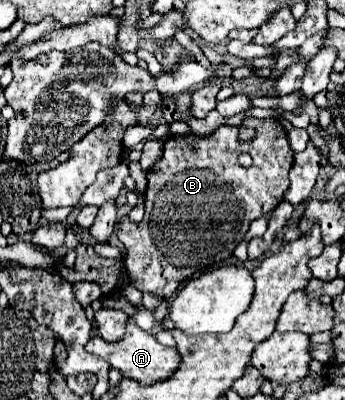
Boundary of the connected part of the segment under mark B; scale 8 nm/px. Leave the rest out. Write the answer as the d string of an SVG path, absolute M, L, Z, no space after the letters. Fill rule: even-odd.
M244 117L242 127L254 127L256 139L240 143L234 125L222 125L208 137L188 133L166 139L162 157L148 171L144 219L132 223L122 217L118 223L118 239L126 247L128 277L142 293L168 299L196 271L230 259L250 223L270 213L284 199L290 183L288 171L294 163L284 127L276 117ZM240 153L248 153L254 163L242 167L238 163Z

